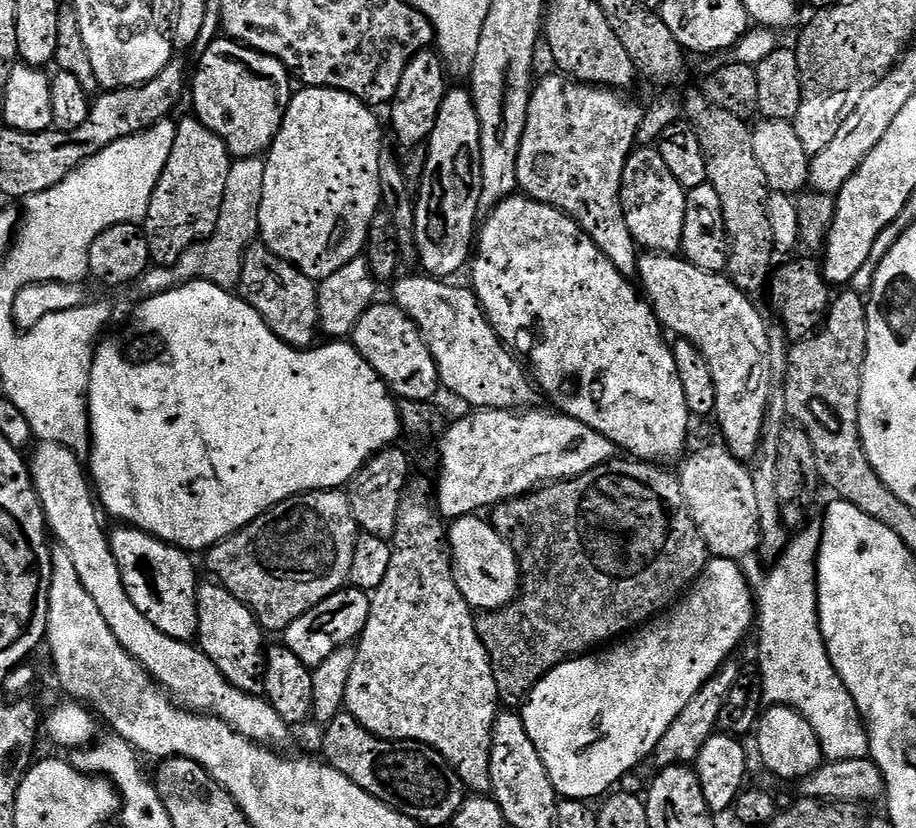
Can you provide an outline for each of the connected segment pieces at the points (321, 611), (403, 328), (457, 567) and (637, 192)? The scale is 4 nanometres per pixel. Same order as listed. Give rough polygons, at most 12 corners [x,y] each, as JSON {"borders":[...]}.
{"borders":[[[345,586],[282,633],[314,669],[359,641],[371,595]],[[373,303],[350,343],[400,400],[431,401],[440,372],[418,326]],[[487,519],[451,521],[454,582],[480,612],[508,607],[520,563]],[[637,147],[620,201],[641,249],[680,252],[686,189]]]}

